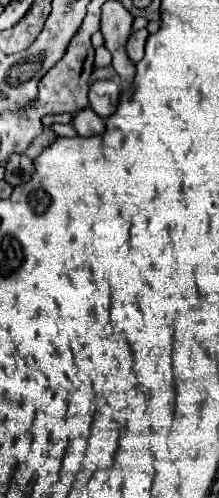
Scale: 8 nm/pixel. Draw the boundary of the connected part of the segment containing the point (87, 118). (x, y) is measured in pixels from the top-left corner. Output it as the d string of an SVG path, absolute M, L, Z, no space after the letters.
M82 109L74 115L72 119L74 123L74 129L80 137L92 137L92 135L100 135L104 133L106 125L104 125L104 119L98 117L92 109Z

